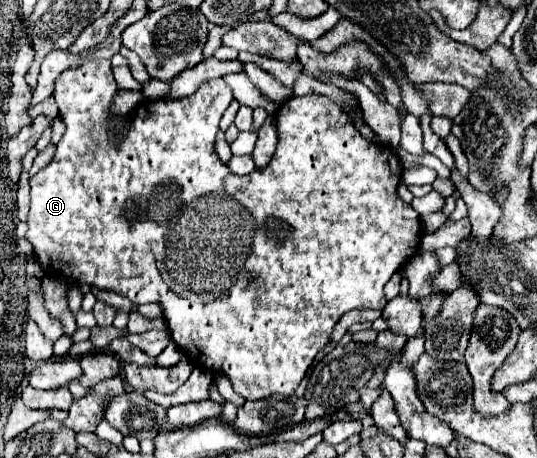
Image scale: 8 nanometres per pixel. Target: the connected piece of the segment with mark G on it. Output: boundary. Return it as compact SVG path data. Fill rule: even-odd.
M98 59L88 61L76 69L66 69L54 89L54 99L58 101L60 119L66 125L66 133L62 141L58 143L54 159L40 169L32 181L30 181L30 213L28 213L28 231L26 239L32 243L34 255L44 271L44 275L50 275L50 271L70 283L84 283L98 289L114 291L122 297L128 297L134 305L142 303L158 303L164 309L164 319L168 321L168 329L172 339L186 351L186 357L194 361L196 367L204 367L210 371L220 371L230 377L232 387L236 393L240 393L244 399L256 401L270 397L274 393L290 395L302 377L306 375L310 363L318 355L320 349L330 341L332 329L338 323L338 319L352 309L384 309L386 297L384 297L384 285L392 277L394 271L398 271L418 249L420 243L420 217L412 209L410 203L404 203L396 195L396 183L400 183L402 167L398 159L398 179L394 169L394 151L388 145L374 145L360 137L358 129L352 125L348 117L344 117L342 109L324 95L302 95L302 97L290 97L276 109L276 129L278 129L278 145L272 161L264 169L255 169L252 173L238 177L228 171L228 167L218 159L214 149L215 138L219 131L220 119L233 100L232 89L228 83L220 79L212 79L200 85L200 89L192 97L182 99L158 99L158 101L142 101L132 113L128 115L126 125L114 127L114 113L110 111L112 99L116 97L118 87L114 83L110 61ZM126 203L136 203L136 215L130 219L126 217ZM244 221L256 221L252 241L250 241L250 253L244 259ZM250 275L256 277L256 281L250 285Z

